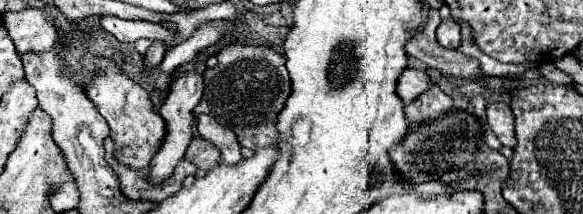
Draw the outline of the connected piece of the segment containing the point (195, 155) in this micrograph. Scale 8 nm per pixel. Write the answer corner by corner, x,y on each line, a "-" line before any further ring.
193,136
187,152
185,152
185,158
189,162
193,162
197,168
203,168
203,170
209,170
213,168
219,158
221,158
221,152
219,148
215,148
215,144
211,144
209,140
203,140
201,136

